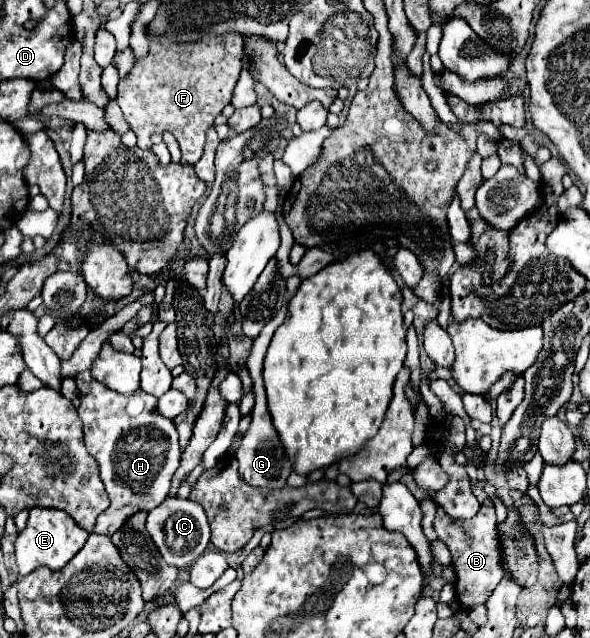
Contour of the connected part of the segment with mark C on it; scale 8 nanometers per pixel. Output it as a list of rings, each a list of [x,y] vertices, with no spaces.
[[[165,499],[155,511],[149,513],[147,517],[147,531],[157,545],[159,553],[169,565],[175,565],[179,569],[195,563],[195,559],[205,551],[209,543],[209,523],[205,517],[203,507],[191,499]]]

